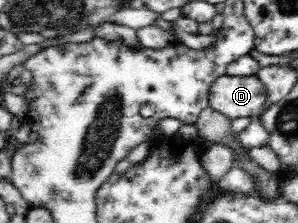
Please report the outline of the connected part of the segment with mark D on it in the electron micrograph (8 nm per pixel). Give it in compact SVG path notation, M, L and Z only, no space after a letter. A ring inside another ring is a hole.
M220 75L211 84L209 105L228 116L258 118L268 100L268 89L258 75Z

